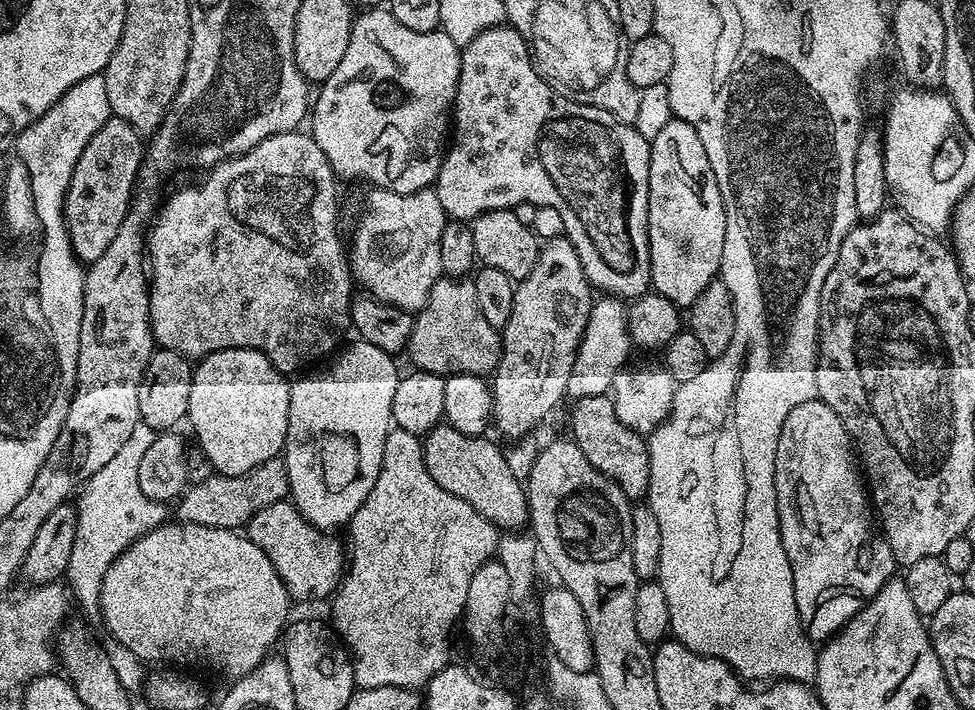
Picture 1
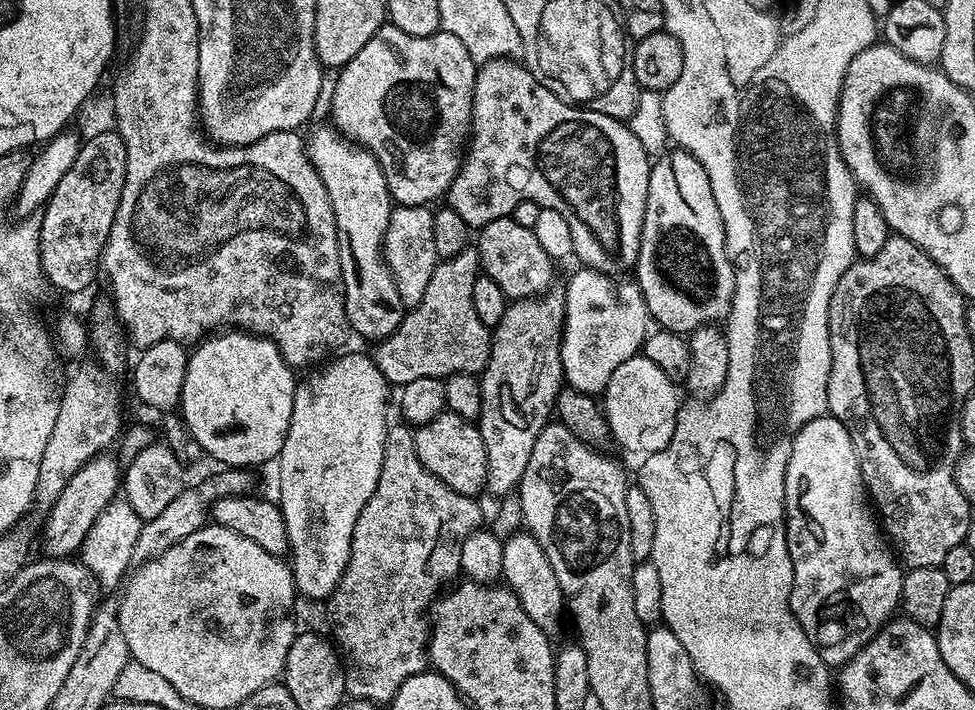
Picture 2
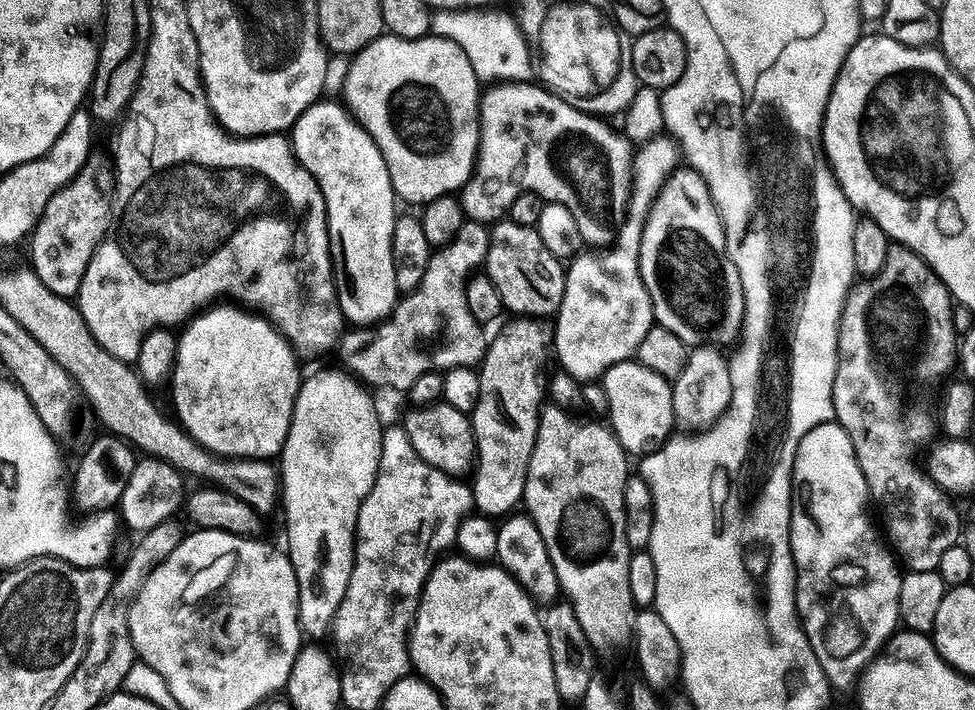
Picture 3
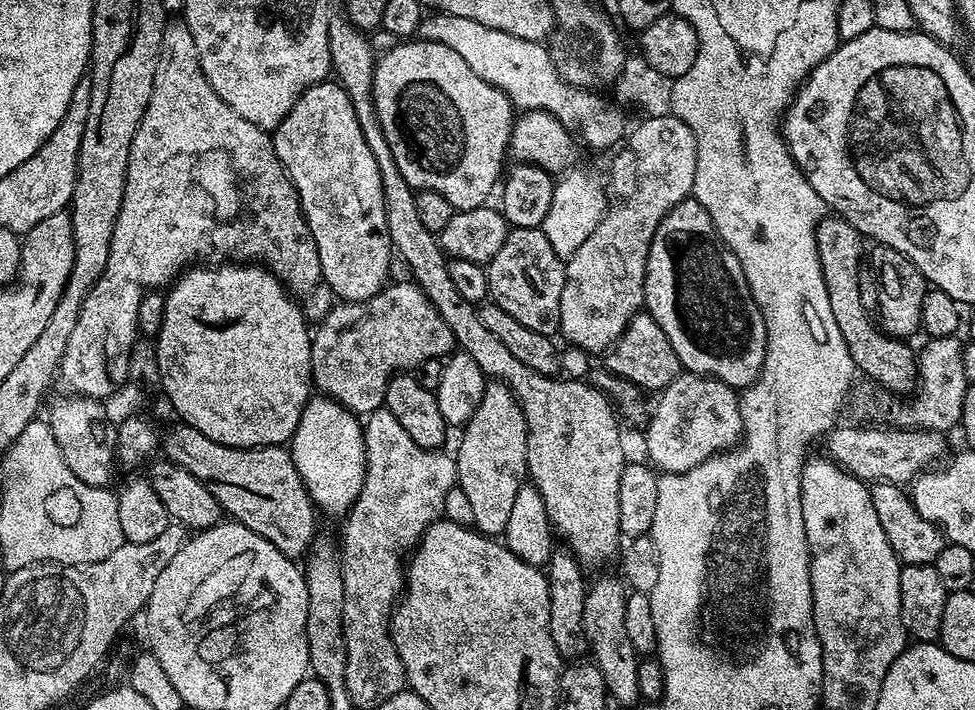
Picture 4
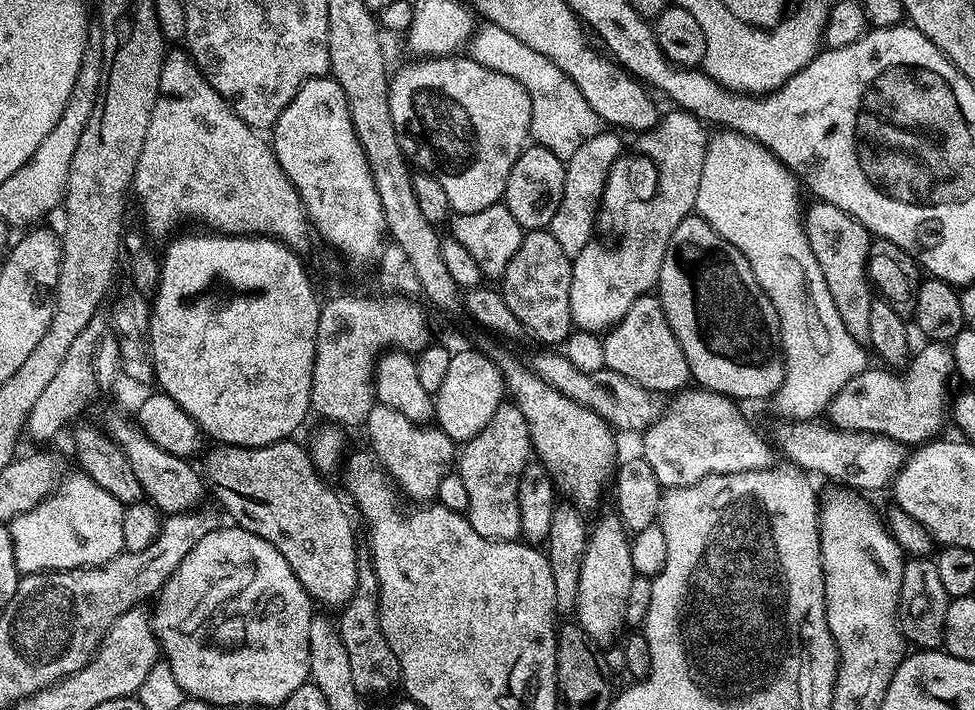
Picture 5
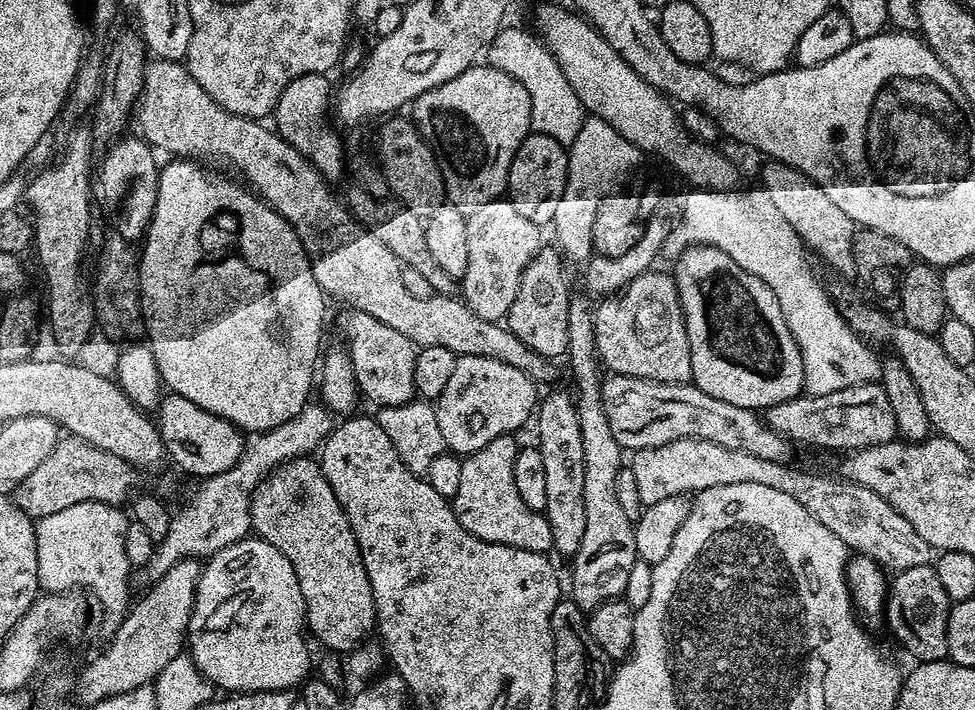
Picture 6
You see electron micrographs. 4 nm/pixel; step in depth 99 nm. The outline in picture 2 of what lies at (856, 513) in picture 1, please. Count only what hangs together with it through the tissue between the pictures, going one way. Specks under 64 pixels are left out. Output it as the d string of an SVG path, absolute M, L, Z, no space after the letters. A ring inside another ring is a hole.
M831 414L806 422L792 439L784 475L784 529L788 535L788 553L792 563L792 589L788 599L792 613L798 618L802 630L812 637L812 644L822 662L829 666L843 666L893 619L895 612L892 611L900 608L904 572L866 499L854 442L850 442L846 426L842 426L842 422Z

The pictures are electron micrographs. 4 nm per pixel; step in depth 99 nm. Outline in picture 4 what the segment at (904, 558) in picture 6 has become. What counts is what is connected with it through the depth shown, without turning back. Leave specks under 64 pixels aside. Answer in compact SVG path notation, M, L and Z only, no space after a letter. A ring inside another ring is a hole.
M681 371L680 375L663 389L660 400L660 412L652 416L648 426L648 456L657 469L665 473L685 472L698 466L703 460L731 449L741 439L744 420L740 417L740 400L737 389L724 384L715 376L702 376L699 372Z

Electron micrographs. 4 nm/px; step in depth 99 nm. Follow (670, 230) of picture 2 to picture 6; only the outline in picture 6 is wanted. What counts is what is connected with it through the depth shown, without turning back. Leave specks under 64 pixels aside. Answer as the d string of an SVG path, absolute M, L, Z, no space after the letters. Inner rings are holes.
M709 244L688 245L675 257L674 264L678 298L690 338L691 383L710 394L710 398L722 398L722 402L753 410L763 410L801 395L804 392L802 354L798 342L794 342L794 334L790 334L790 326L786 326L786 318L782 318L782 306L774 298L774 290L762 278L754 278L754 274L742 270L730 254Z

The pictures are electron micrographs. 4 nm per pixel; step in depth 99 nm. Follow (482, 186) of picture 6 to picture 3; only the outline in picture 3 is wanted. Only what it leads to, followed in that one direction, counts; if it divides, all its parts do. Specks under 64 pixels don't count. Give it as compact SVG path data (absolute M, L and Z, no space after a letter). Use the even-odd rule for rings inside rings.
M381 34L374 42L370 42L364 49L351 57L352 65L348 68L348 77L344 80L343 103L349 112L356 117L356 120L370 134L370 138L378 146L382 158L386 162L386 170L390 174L390 182L397 197L408 204L423 206L434 198L456 194L463 189L464 185L472 179L474 169L478 164L478 153L480 151L480 98L482 95L481 81L477 79L474 66L470 58L455 44L446 37L427 34L418 37L416 40L407 40L391 34Z

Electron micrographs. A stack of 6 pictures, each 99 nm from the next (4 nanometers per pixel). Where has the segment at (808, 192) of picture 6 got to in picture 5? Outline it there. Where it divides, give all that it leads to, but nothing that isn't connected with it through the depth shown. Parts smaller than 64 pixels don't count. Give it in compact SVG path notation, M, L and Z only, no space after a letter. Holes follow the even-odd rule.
M816 200L802 216L804 233L810 242L818 266L822 266L822 278L830 289L830 298L834 298L834 307L846 325L846 330L855 340L867 341L870 334L870 310L874 301L874 288L870 283L868 256L874 237L867 226L858 222L846 210L827 204L825 200Z

